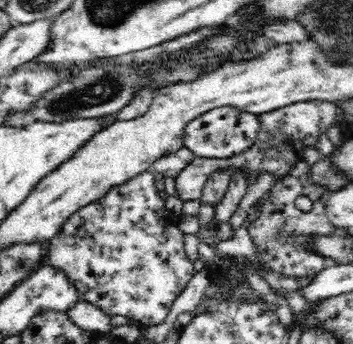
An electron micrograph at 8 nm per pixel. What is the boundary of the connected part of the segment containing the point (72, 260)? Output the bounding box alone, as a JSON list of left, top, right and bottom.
[46,169,196,328]

